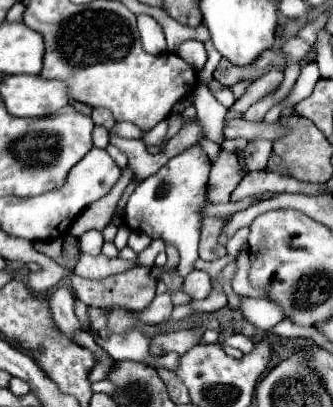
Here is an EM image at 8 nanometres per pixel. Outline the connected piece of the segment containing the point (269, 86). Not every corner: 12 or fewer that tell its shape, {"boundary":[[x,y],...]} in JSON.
{"boundary":[[269,70],[229,110],[243,114],[253,102],[275,92],[281,70]]}

